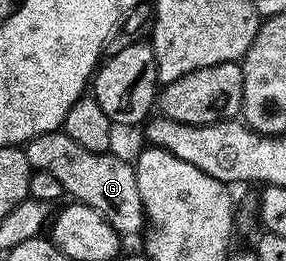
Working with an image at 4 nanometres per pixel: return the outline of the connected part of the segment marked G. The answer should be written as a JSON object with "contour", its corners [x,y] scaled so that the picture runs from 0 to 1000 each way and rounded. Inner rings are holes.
{"contour":[[[182,498],[161,513],[122,521],[108,540],[84,548],[80,571],[105,640],[115,651],[178,659],[220,705],[231,747],[245,762],[304,782],[332,797],[402,874],[413,897],[497,893],[510,862],[500,766],[486,751],[479,659],[462,632],[451,636],[423,605],[406,605],[395,582],[336,590],[304,582],[304,567],[276,567],[248,521],[213,498]]]}

